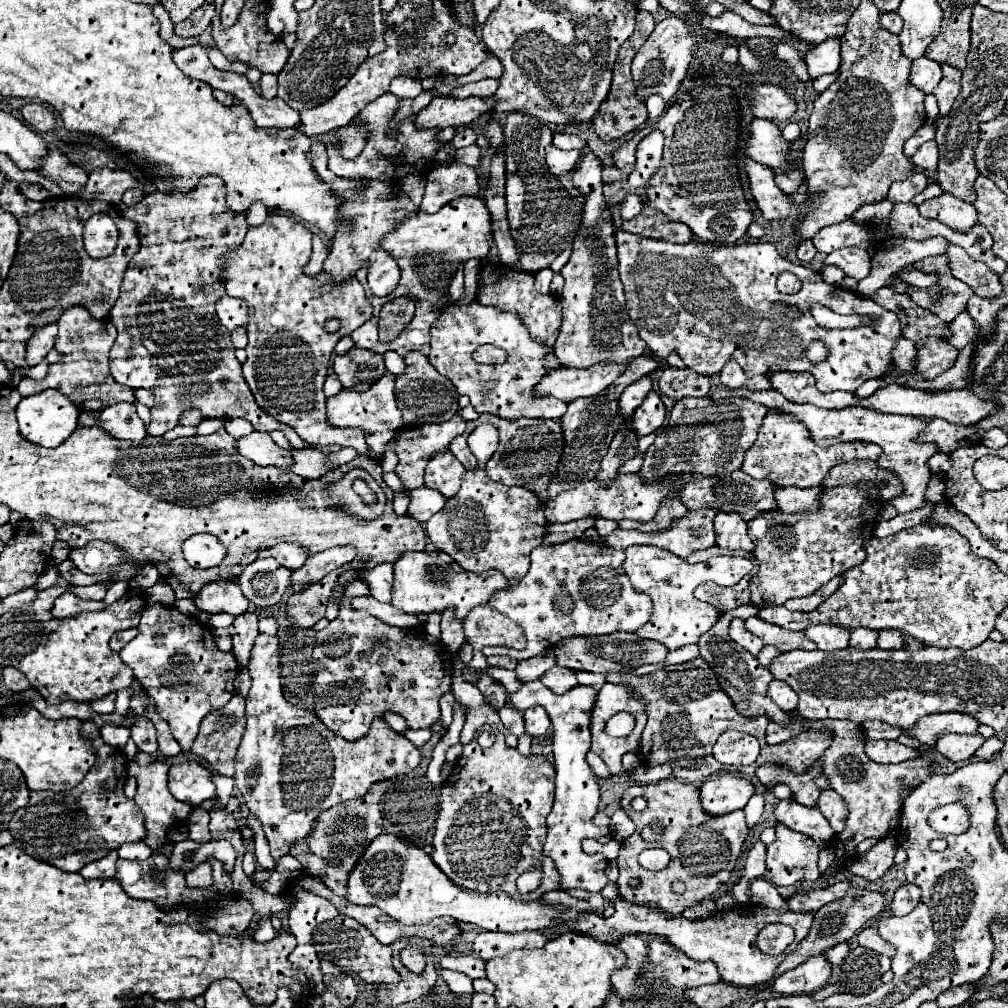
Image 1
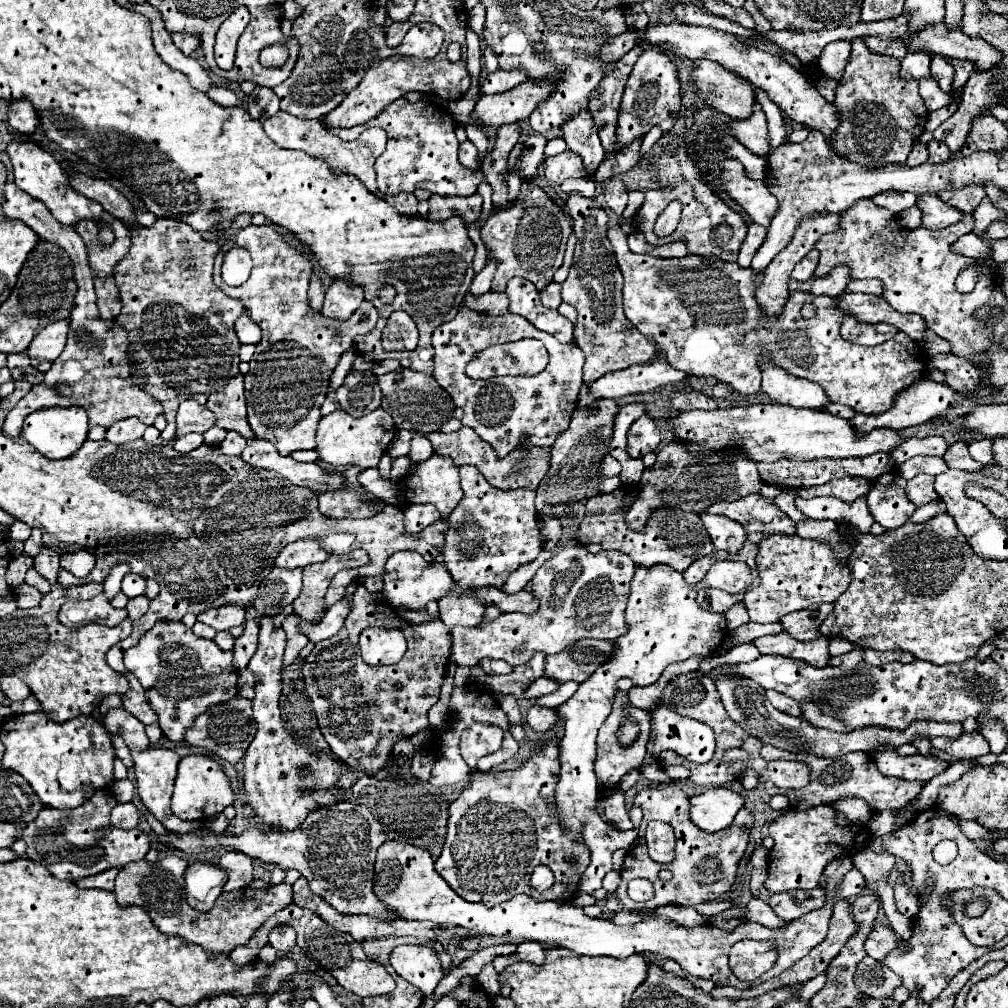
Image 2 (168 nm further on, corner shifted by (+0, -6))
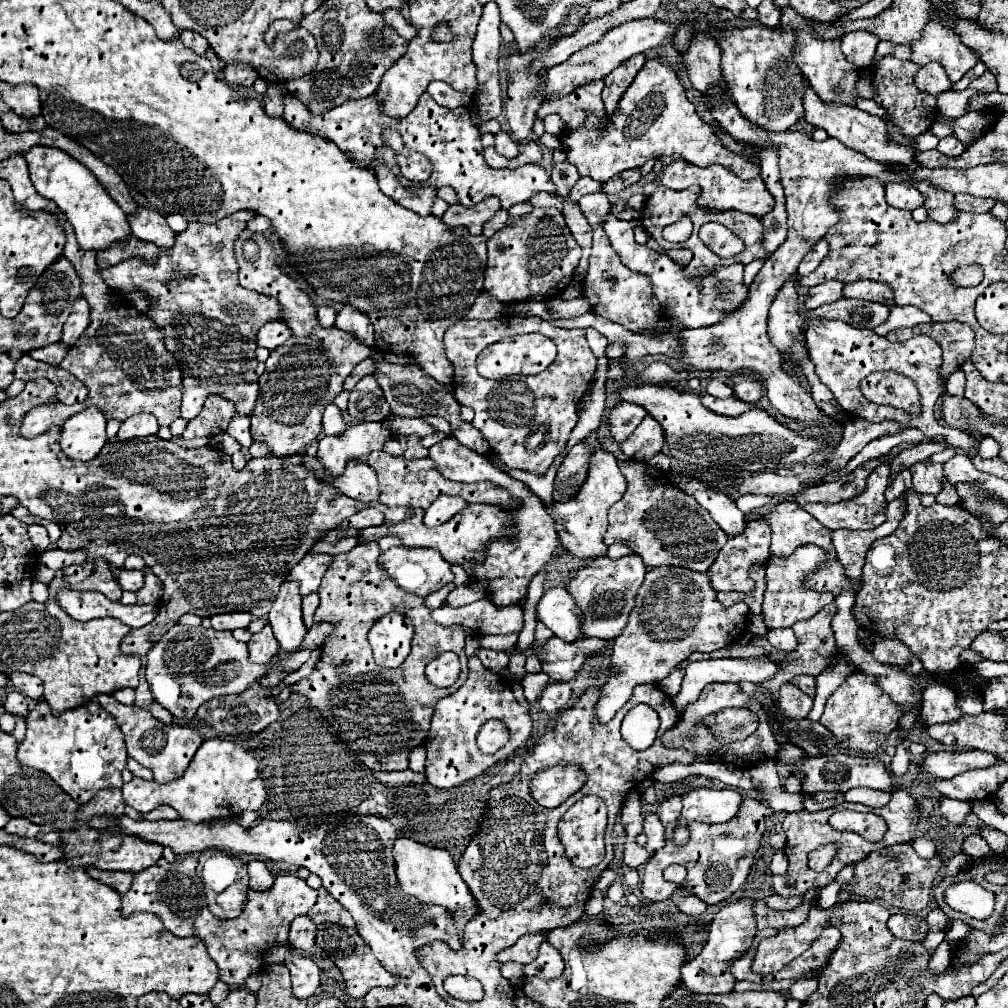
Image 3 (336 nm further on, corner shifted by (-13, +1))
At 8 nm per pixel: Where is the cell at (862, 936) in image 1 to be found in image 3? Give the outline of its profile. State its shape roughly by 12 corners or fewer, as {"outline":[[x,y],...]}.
{"outline":[[914,913],[888,919],[888,929],[900,939],[922,941],[926,919]]}

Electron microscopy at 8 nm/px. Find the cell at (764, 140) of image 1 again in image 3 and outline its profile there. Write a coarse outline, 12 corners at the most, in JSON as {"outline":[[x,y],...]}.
{"outline":[[792,29],[716,33],[722,79],[748,121],[788,131],[810,85]]}

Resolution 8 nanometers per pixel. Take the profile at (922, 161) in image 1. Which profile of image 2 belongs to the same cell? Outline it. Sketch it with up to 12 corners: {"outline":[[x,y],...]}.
{"outline":[[931,140],[929,162],[941,164],[949,160],[949,148],[943,142]]}

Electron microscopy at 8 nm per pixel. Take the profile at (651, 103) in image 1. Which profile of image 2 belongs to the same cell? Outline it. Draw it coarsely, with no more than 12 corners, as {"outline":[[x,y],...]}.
{"outline":[[653,126],[642,140],[640,156],[645,157],[662,136]]}

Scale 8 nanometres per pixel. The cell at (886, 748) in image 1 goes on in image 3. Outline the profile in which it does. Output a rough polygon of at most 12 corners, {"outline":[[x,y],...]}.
{"outline":[[986,751],[930,753],[920,771],[952,779],[986,769],[1000,757]]}

